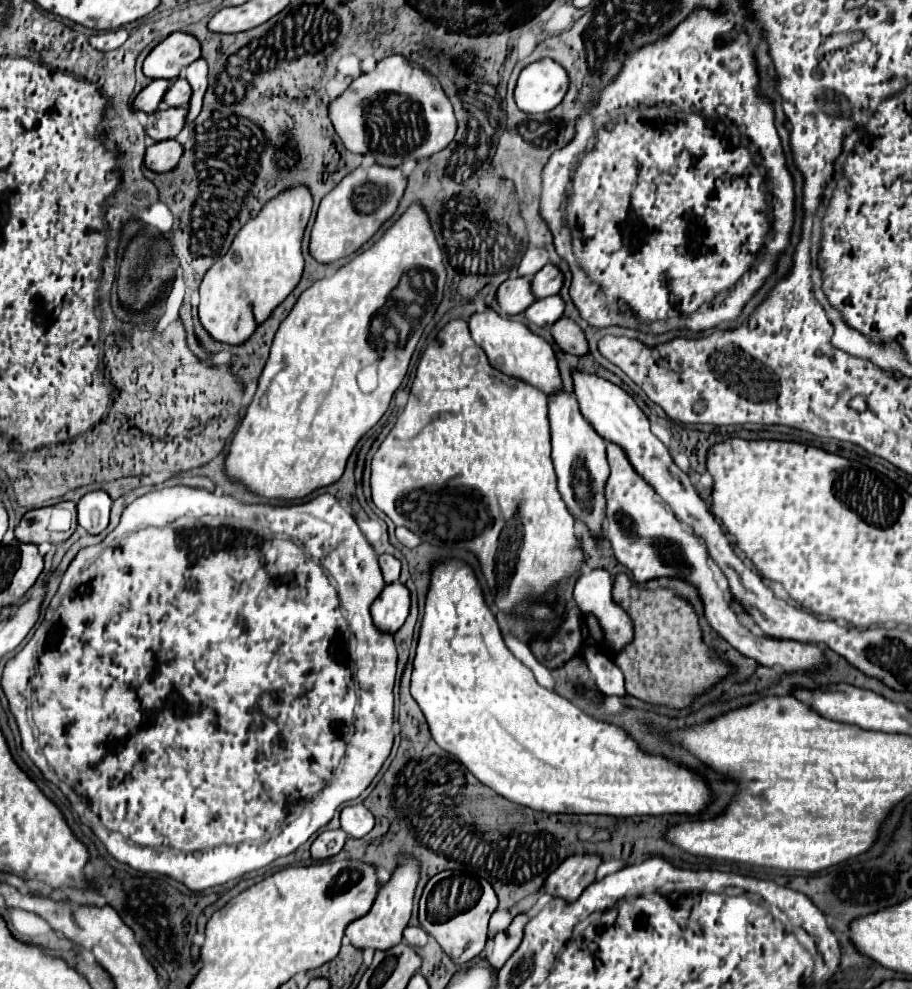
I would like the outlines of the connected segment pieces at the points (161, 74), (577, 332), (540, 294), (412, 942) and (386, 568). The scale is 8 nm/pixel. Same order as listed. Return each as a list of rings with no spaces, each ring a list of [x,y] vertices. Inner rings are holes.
[[[173,32],[159,42],[143,62],[143,74],[147,78],[175,78],[183,68],[201,56],[201,46],[195,36],[185,32]]]
[[[559,318],[553,326],[551,326],[551,336],[557,342],[557,346],[567,352],[567,354],[587,354],[587,340],[581,332],[581,328],[569,320],[569,318]]]
[[[553,264],[543,266],[531,278],[531,288],[533,288],[535,300],[541,300],[541,298],[547,298],[547,296],[557,294],[559,288],[561,288],[561,284],[563,284],[563,276],[561,276],[561,272]]]
[[[407,926],[407,928],[405,928],[403,942],[405,942],[407,946],[419,948],[419,946],[425,946],[427,940],[429,940],[429,936],[427,936],[427,932],[425,932],[421,926],[417,926],[417,928],[415,928],[415,926]]]
[[[381,554],[379,556],[379,566],[381,566],[381,572],[383,572],[383,578],[385,582],[397,582],[399,580],[399,572],[401,572],[401,562],[391,556],[391,554]]]

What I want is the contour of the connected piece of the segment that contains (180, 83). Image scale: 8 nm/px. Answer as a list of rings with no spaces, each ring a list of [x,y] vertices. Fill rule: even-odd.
[[[179,78],[171,84],[171,88],[167,90],[165,98],[163,98],[169,106],[187,106],[191,100],[191,86],[185,78]]]

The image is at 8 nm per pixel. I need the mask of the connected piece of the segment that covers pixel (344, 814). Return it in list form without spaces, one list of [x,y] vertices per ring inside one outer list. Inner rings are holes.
[[[363,804],[345,806],[341,810],[341,828],[351,838],[363,838],[373,830],[373,814]]]

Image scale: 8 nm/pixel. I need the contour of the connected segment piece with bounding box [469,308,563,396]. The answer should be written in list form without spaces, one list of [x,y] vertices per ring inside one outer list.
[[[485,308],[483,312],[475,312],[471,316],[469,330],[471,330],[471,338],[475,340],[477,346],[483,348],[483,352],[489,358],[489,364],[495,370],[499,370],[511,378],[523,380],[523,382],[539,388],[547,396],[563,392],[563,380],[561,380],[561,372],[557,366],[553,348],[541,336],[533,334],[525,324],[503,318],[495,310]]]

